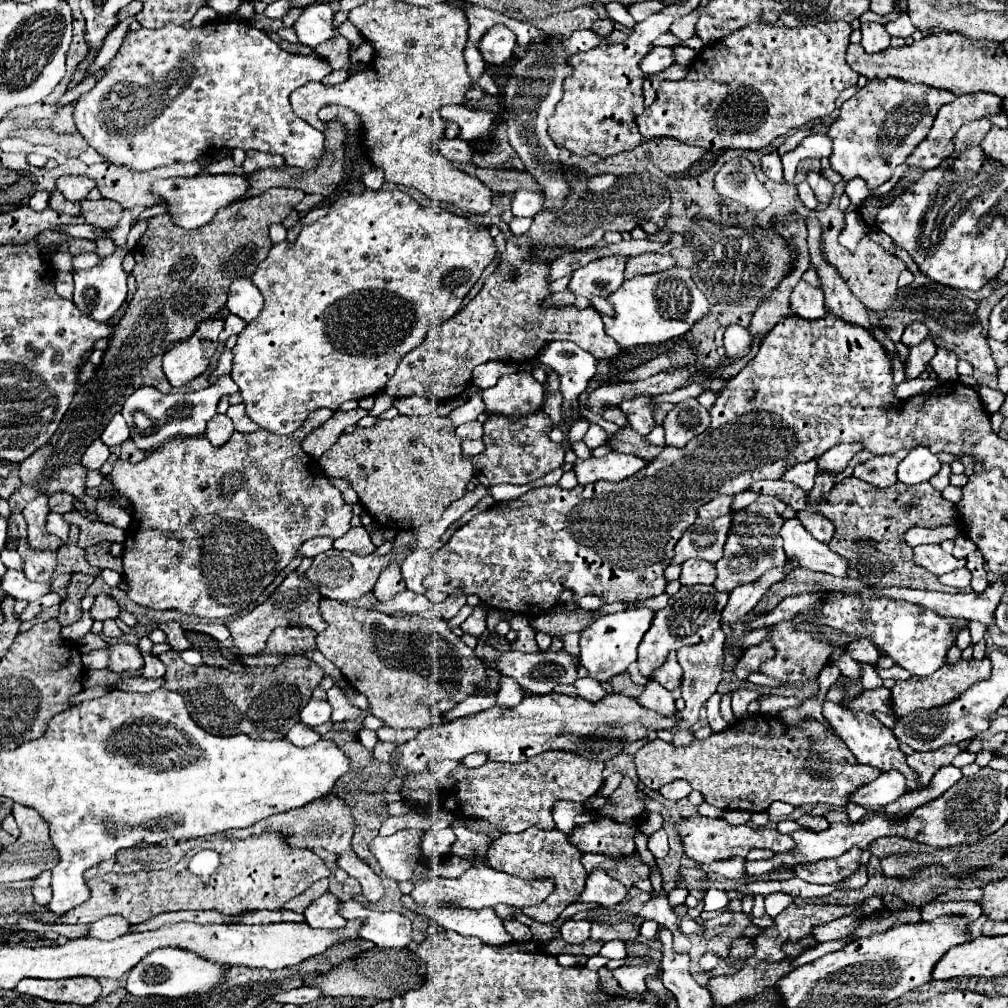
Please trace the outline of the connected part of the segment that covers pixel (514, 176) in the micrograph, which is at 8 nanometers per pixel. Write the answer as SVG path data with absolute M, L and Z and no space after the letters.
M455 164L455 168L461 168L463 172L477 176L491 192L497 194L513 194L517 192L517 188L531 188L531 192L541 192L539 184L535 184L535 178L529 172L489 170L489 168L477 168L473 164Z

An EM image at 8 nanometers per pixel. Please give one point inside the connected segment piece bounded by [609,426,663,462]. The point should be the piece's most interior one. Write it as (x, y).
(629, 442)

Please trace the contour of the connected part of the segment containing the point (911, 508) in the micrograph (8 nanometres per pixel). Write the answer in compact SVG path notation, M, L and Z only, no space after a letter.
M907 450L887 456L873 456L871 460L855 466L851 478L841 480L831 488L829 494L823 496L819 510L835 522L835 536L827 546L847 560L847 578L857 578L877 588L911 586L919 590L951 592L953 588L943 586L935 574L913 564L913 552L903 536L913 526L937 528L955 524L955 508L929 482L917 486L905 486L903 482L897 482L895 468L905 456Z

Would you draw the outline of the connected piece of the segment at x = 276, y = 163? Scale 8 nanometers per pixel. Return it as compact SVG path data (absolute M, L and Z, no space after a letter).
M247 152L247 158L243 162L243 172L253 174L263 168L281 168L285 166L285 160L279 154L265 154L265 152Z

